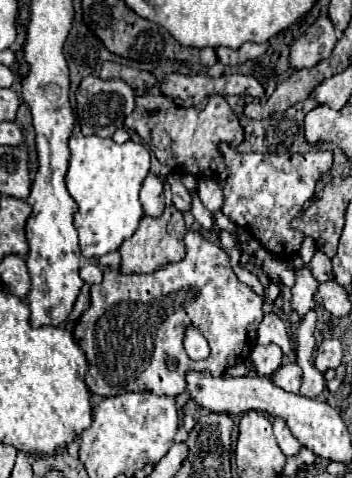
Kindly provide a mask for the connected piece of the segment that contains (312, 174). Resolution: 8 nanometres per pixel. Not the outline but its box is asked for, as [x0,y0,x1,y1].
[219,146,333,260]

